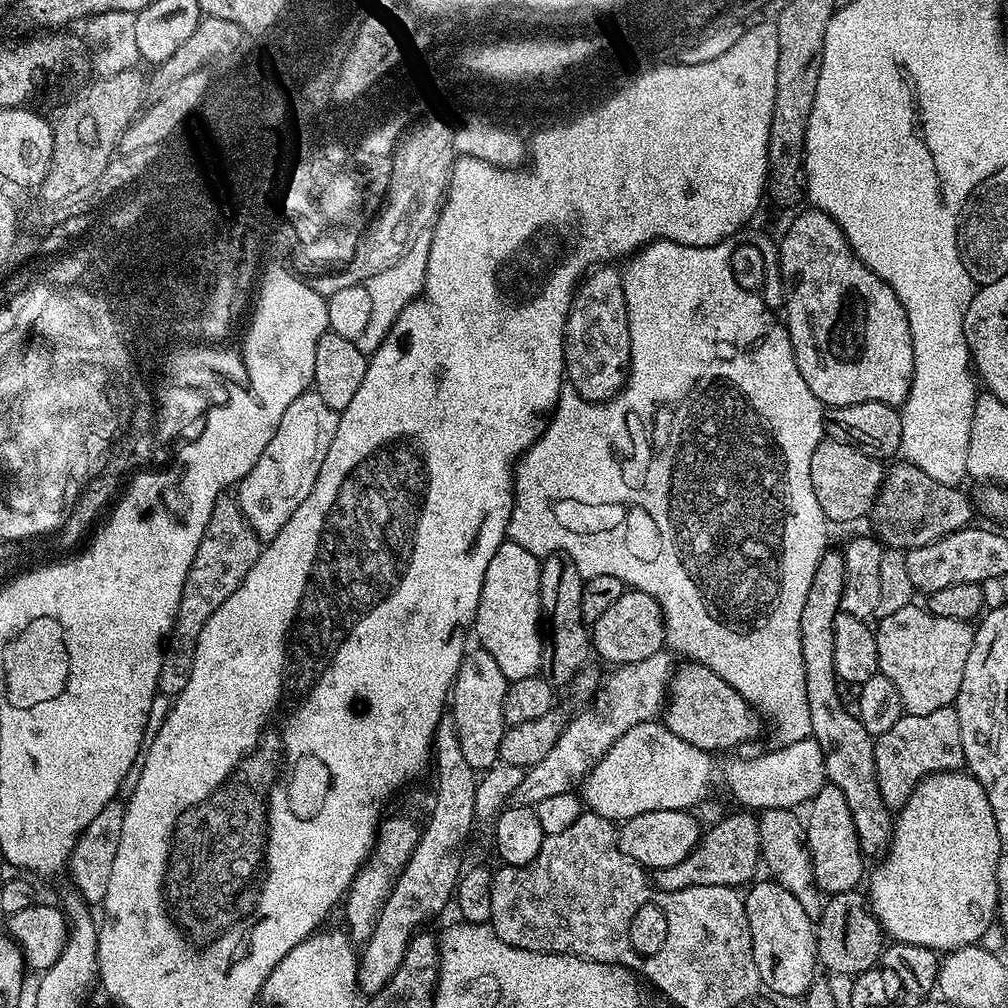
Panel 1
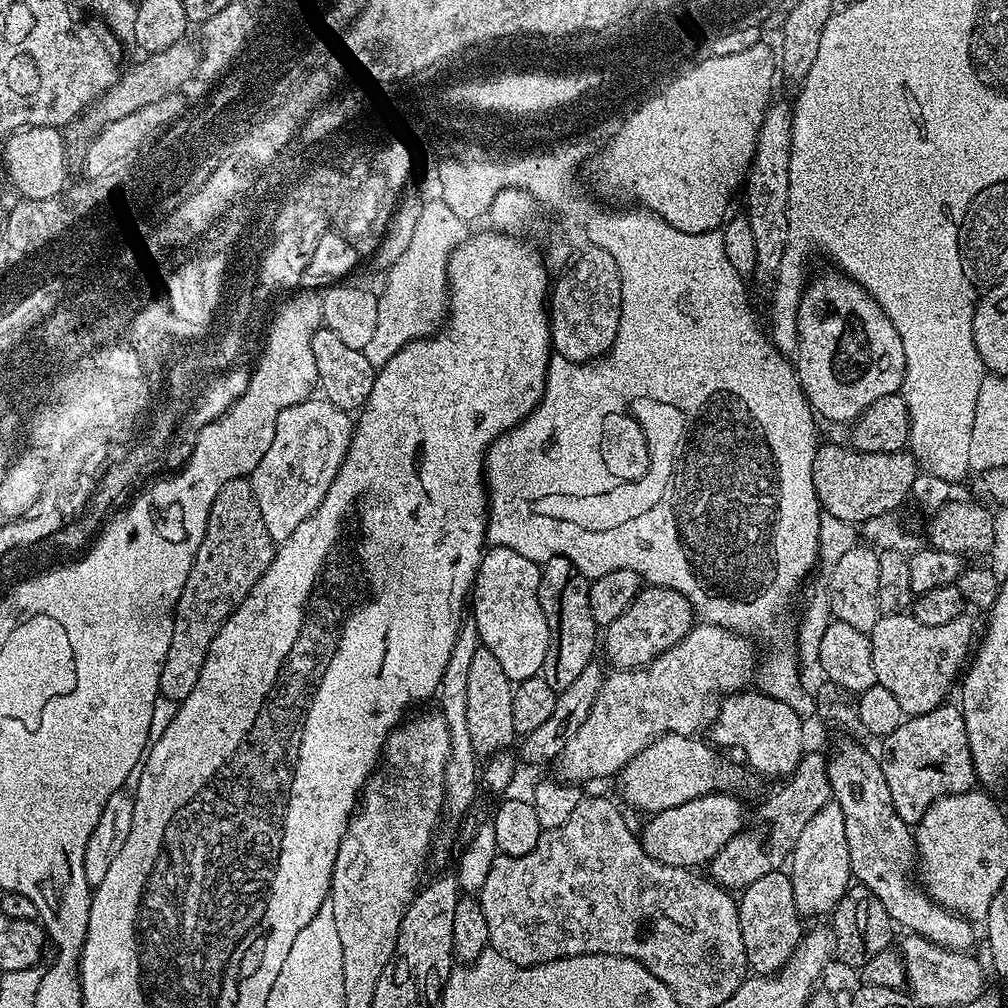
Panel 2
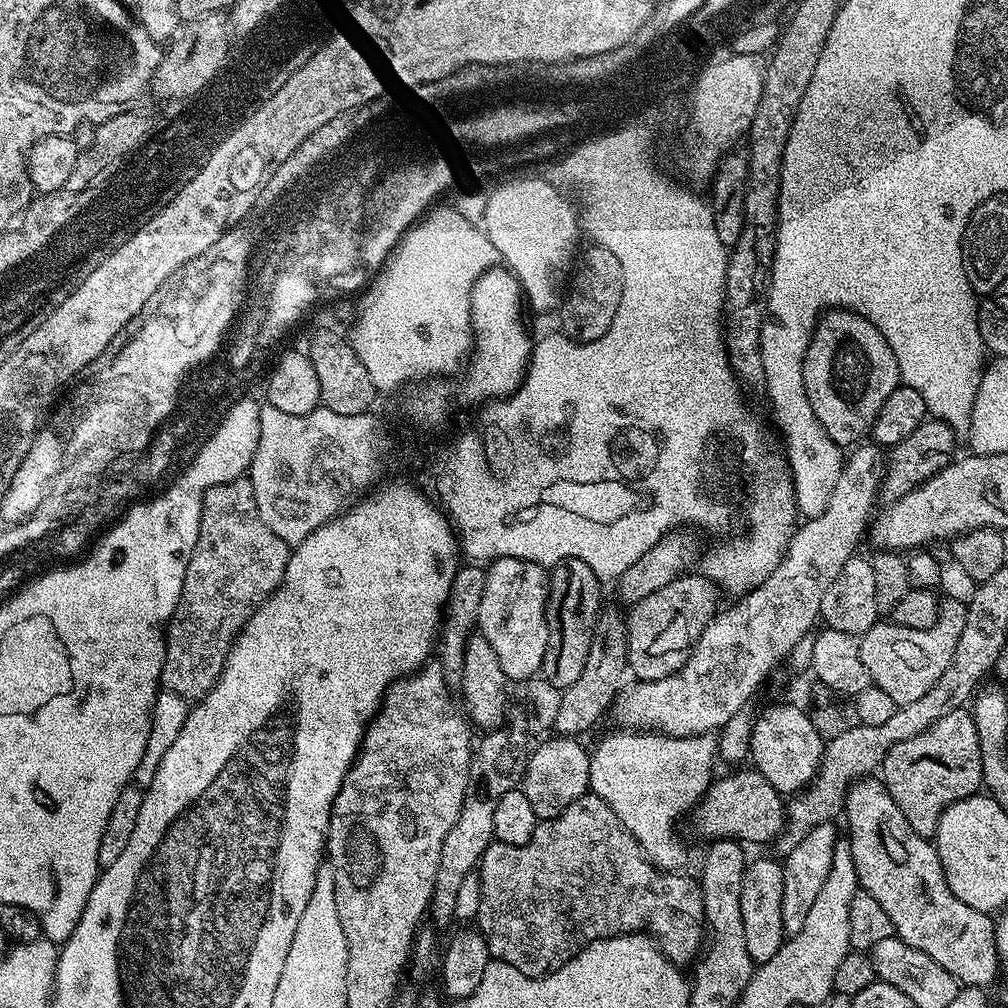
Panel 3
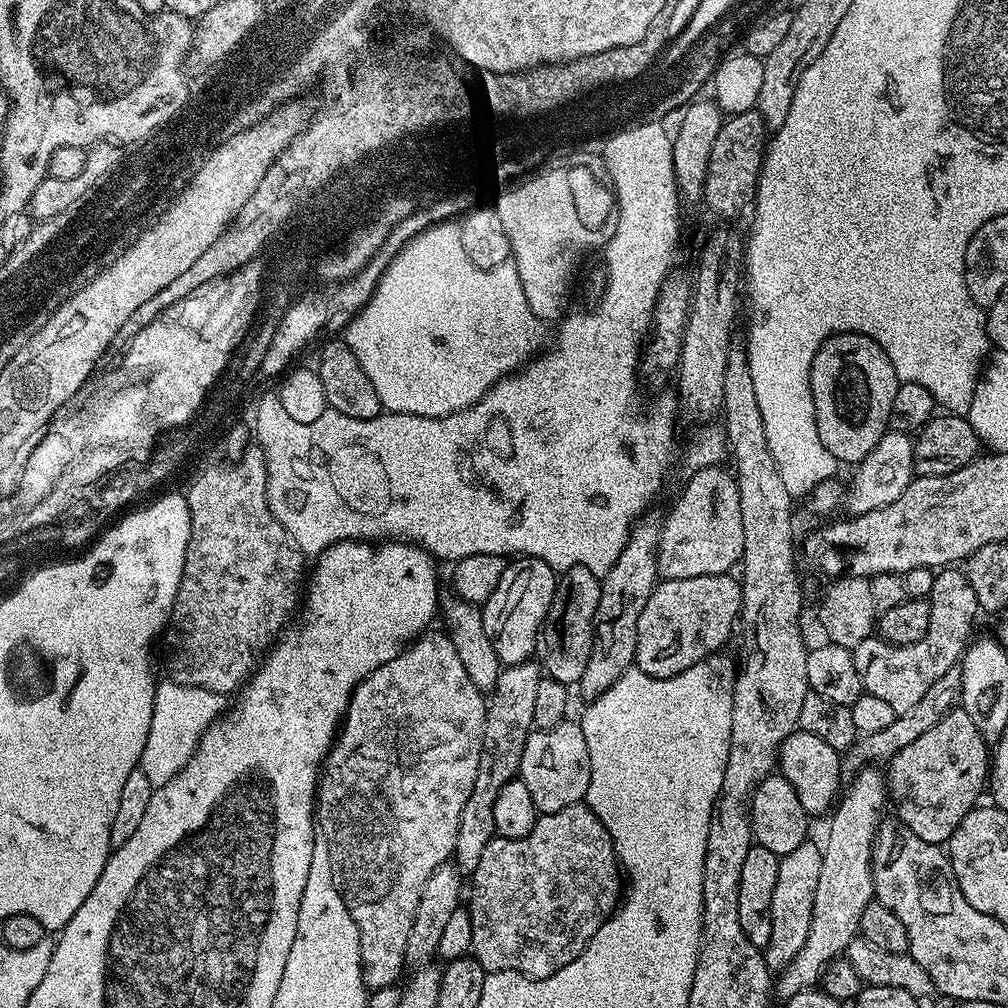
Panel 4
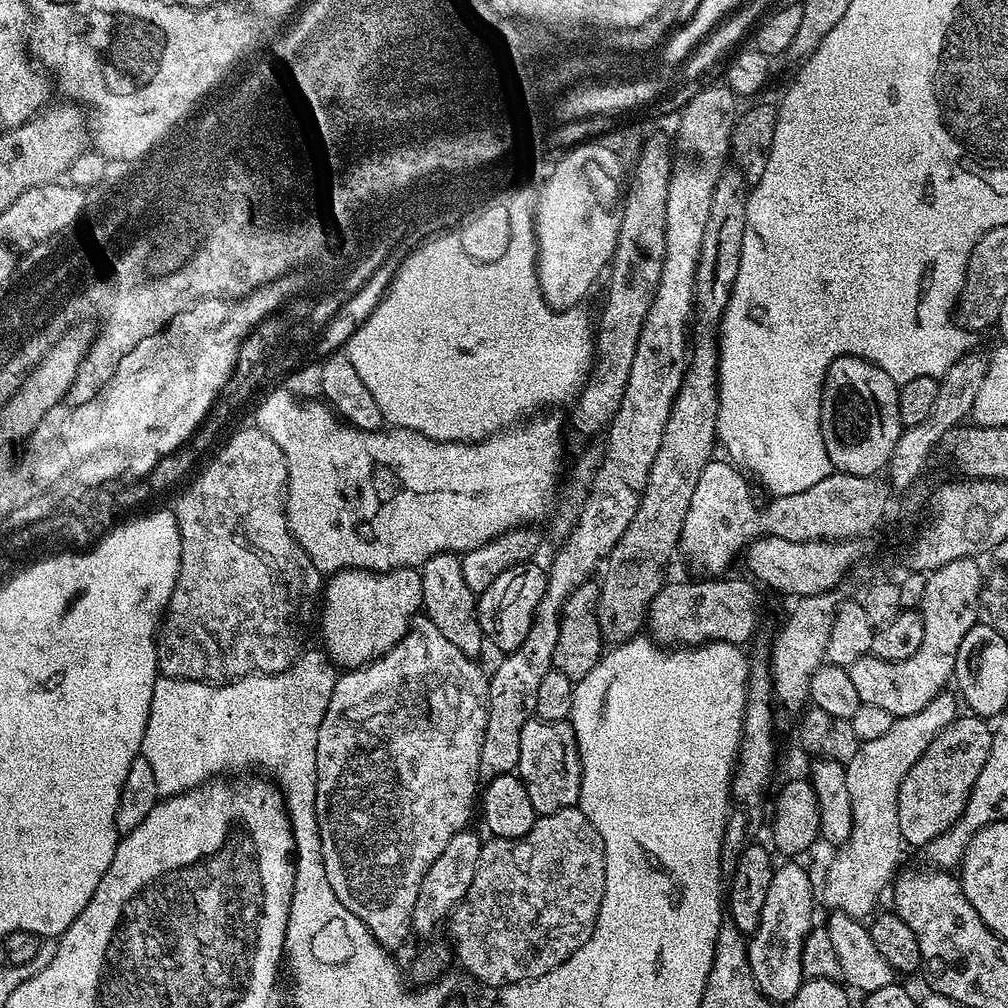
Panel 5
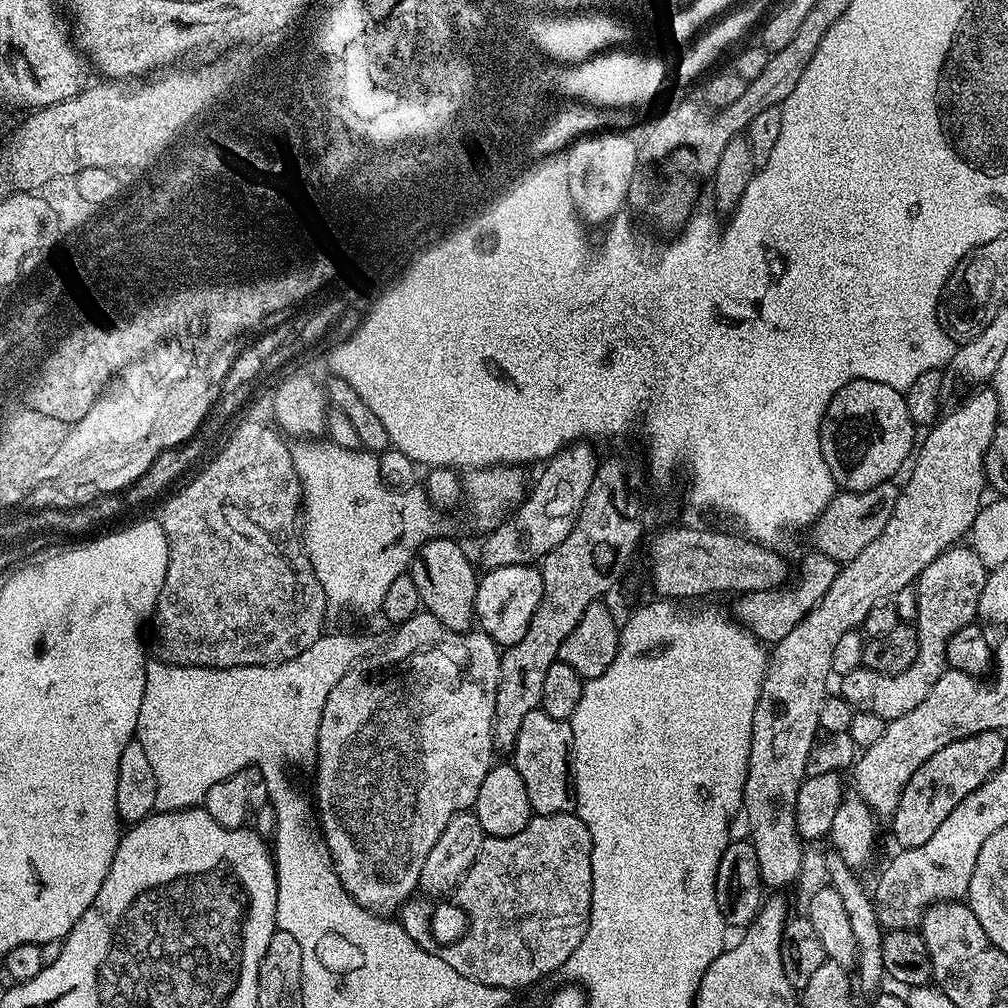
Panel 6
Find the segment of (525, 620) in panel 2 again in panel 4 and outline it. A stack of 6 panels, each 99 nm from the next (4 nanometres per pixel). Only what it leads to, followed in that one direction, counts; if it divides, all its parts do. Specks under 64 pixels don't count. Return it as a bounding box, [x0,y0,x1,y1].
[482,556,558,665]

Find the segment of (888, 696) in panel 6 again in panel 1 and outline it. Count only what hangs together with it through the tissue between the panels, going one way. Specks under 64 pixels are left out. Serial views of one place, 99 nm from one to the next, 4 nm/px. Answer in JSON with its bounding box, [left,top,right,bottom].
[874,602,973,716]

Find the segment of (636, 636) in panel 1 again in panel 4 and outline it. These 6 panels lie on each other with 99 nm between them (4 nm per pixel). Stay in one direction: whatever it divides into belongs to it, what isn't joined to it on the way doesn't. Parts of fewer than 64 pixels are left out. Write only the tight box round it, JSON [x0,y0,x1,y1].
[635,574,744,678]

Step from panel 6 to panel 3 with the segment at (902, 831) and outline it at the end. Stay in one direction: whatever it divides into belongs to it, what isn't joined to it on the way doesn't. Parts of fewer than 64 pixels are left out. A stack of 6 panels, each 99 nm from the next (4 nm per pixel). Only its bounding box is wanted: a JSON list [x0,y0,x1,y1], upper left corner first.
[882,710,982,838]

